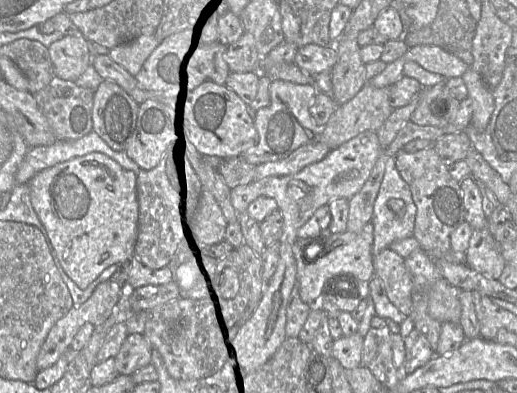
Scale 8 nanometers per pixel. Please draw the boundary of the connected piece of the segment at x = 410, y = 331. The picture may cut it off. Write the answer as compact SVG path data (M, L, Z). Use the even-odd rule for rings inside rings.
M407 327L403 332L405 359L402 374L409 374L425 365L434 355L426 337L415 327Z

